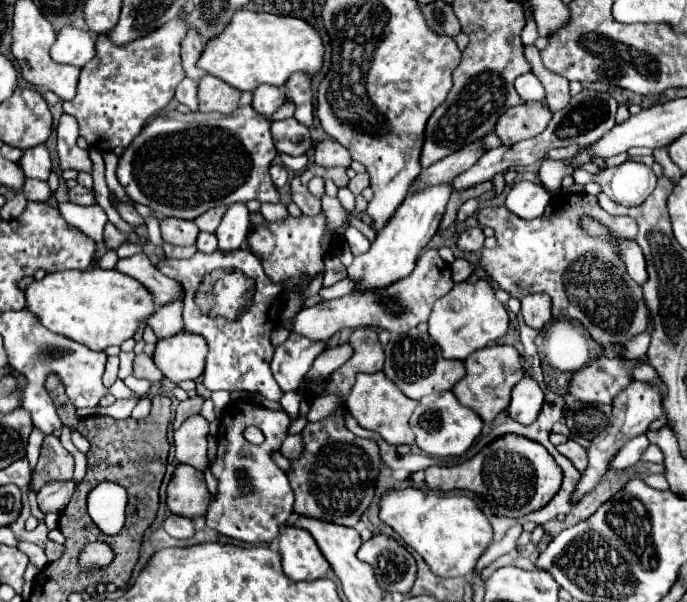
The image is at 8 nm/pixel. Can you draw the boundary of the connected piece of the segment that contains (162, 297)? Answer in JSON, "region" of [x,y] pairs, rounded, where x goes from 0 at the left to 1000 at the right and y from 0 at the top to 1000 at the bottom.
{"region":[[[210,419],[195,422],[189,429],[180,429],[180,432],[172,432],[169,449],[183,455],[183,458],[192,458],[195,465],[201,465],[221,488],[221,495],[224,495],[224,502],[230,508],[239,508],[242,502],[247,502],[247,498],[253,498],[253,495],[259,495],[265,488],[259,468],[239,458],[218,435],[218,429]]]}

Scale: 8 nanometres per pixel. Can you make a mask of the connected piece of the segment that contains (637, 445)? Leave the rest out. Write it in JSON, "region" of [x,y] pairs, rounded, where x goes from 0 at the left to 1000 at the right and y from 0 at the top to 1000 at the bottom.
{"region":[[[926,724],[926,728],[920,728],[920,731],[911,734],[911,741],[897,754],[894,771],[888,771],[888,777],[891,777],[891,781],[911,781],[911,777],[923,774],[923,771],[932,764],[934,751],[943,744],[943,738],[946,738],[946,734],[943,734],[940,724]]]}

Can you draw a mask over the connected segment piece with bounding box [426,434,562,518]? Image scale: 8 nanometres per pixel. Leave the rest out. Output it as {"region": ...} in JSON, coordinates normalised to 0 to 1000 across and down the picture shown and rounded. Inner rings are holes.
{"region":[[[737,721],[722,728],[716,738],[705,741],[690,761],[655,774],[626,774],[620,781],[620,804],[629,814],[684,814],[702,824],[725,857],[760,860],[771,850],[786,847],[801,834],[801,827],[815,814],[818,804],[818,781],[795,754],[792,741],[783,741],[777,731]]]}

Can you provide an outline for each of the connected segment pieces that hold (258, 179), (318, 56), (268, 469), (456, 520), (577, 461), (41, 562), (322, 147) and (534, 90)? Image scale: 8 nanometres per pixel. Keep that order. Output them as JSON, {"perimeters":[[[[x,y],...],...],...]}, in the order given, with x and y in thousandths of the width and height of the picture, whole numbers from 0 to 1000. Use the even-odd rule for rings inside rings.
{"perimeters":[[[[367,176],[346,179],[341,189],[317,189],[317,186],[274,186],[262,189],[256,183],[233,189],[218,199],[207,219],[195,229],[195,236],[178,252],[169,279],[169,296],[180,309],[183,322],[198,336],[210,339],[224,352],[239,359],[282,365],[297,355],[303,346],[323,342],[323,316],[326,339],[335,342],[344,332],[378,332],[378,336],[408,336],[405,316],[396,309],[390,279],[402,262],[402,246],[393,226],[393,199],[367,183]]],[[[346,17],[326,43],[326,50],[300,70],[300,83],[294,83],[291,90],[288,113],[352,153],[367,153],[378,140],[410,143],[416,130],[431,116],[457,126],[469,110],[469,90],[472,73],[466,56],[443,33],[387,20]]],[[[338,664],[320,688],[320,714],[317,714],[317,757],[314,764],[306,771],[306,784],[311,787],[311,794],[317,797],[317,817],[309,824],[309,834],[303,841],[300,850],[300,870],[335,894],[352,897],[352,900],[393,900],[396,894],[402,894],[408,887],[408,877],[419,867],[422,854],[425,854],[425,837],[428,837],[428,821],[419,801],[419,791],[413,781],[408,781],[396,761],[399,751],[408,748],[413,728],[419,724],[419,711],[422,711],[425,698],[419,694],[419,688],[413,681],[393,681],[387,674],[370,671],[370,668],[355,668],[355,664]],[[361,704],[370,704],[373,711],[378,711],[387,724],[387,731],[378,741],[364,738],[352,718]],[[346,784],[355,787],[355,794],[346,791]]],[[[608,811],[562,814],[553,824],[553,864],[565,870],[597,910],[603,910],[632,953],[646,960],[678,957],[716,897],[716,874],[681,824],[652,824]]],[[[827,731],[827,734],[821,734],[821,738],[815,738],[815,741],[809,741],[812,744],[812,751],[815,754],[821,754],[844,784],[847,781],[853,781],[853,767],[856,767],[856,761],[853,761],[853,748],[841,738],[841,734],[836,734],[836,731]]],[[[26,900],[26,910],[35,914],[35,920],[41,920],[44,934],[49,934],[55,944],[64,944],[70,937],[70,927],[64,920],[61,910],[55,910],[52,904],[44,904],[44,900]]],[[[469,233],[457,243],[457,266],[466,276],[509,276],[509,252],[486,233]]],[[[773,120],[754,128],[748,145],[757,163],[764,169],[790,168],[793,164],[792,146]]]]}

